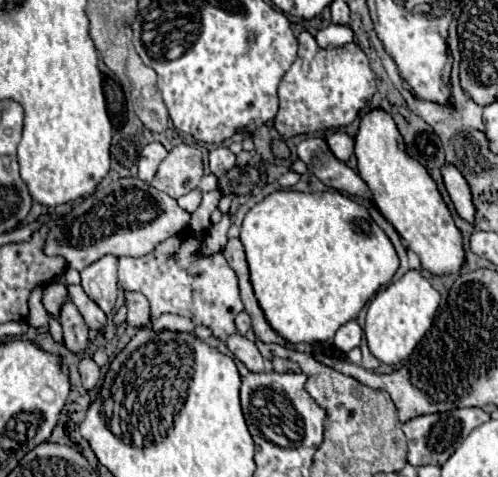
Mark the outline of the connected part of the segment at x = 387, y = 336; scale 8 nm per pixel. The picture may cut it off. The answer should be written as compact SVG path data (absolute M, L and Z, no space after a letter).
M416 270L406 272L400 280L382 288L374 296L366 312L364 334L372 356L388 366L394 366L404 358L408 358L412 350L418 346L418 342L422 340L422 336L430 330L434 314L438 310L438 302L440 302L440 294Z

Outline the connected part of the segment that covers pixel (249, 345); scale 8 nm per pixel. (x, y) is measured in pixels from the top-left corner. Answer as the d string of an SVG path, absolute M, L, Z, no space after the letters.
M240 334L230 336L230 340L226 342L230 352L250 370L250 372L264 372L264 360L256 348L256 344Z

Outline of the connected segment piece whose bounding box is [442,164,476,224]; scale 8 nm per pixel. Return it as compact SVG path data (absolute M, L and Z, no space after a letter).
M444 164L442 166L442 178L444 178L444 186L452 198L452 204L458 212L458 216L470 224L474 224L476 220L476 208L472 202L472 192L468 182L464 180L464 176L460 174L460 170L452 164Z

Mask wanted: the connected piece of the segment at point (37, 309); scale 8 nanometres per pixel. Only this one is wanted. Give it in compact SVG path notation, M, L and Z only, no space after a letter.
M36 288L30 296L30 314L28 314L28 324L32 328L36 328L38 334L46 334L48 332L48 312L42 306L42 288Z

